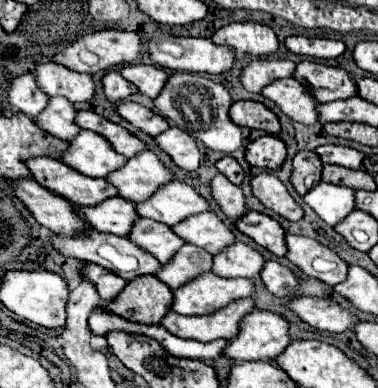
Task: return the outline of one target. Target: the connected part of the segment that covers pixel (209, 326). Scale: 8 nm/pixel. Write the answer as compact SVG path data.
M238 298L232 300L228 306L204 316L180 316L170 310L166 312L168 316L164 316L160 324L180 338L202 340L202 342L212 342L218 338L228 340L236 336L240 318L252 310L254 310L252 298Z

